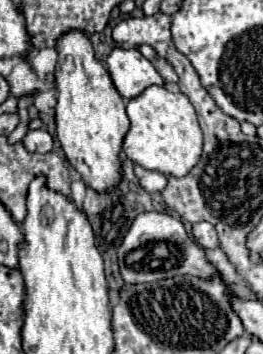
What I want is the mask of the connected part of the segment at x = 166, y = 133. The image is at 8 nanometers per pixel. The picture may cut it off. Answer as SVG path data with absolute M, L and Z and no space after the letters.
M149 86L143 94L127 102L131 128L123 140L123 152L135 164L163 172L165 176L185 176L201 156L203 134L197 122L195 108L181 92L171 92L165 86Z

